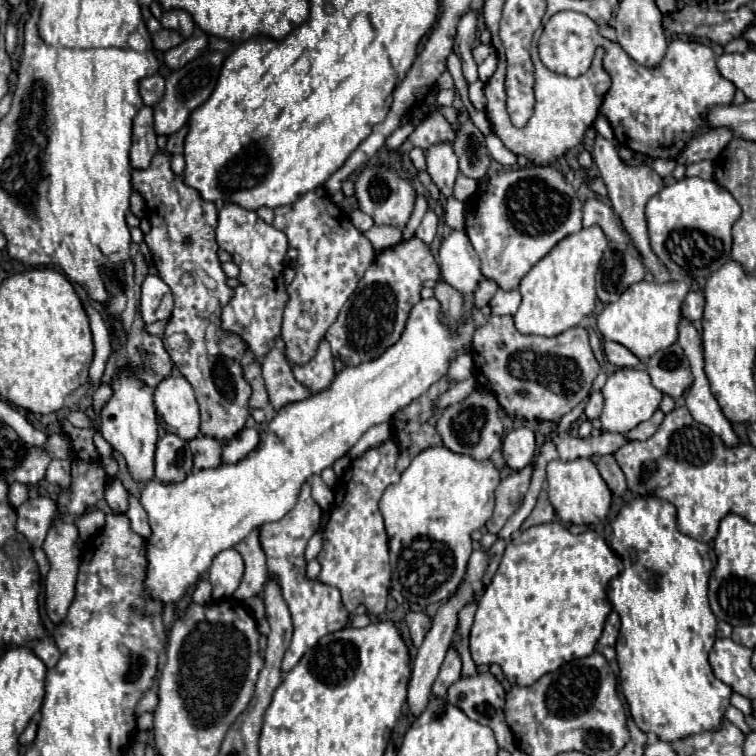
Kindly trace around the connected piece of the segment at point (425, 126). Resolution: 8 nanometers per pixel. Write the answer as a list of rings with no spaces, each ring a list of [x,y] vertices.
[[[432,111],[420,123],[420,127],[416,127],[416,131],[406,139],[406,143],[400,147],[400,153],[408,153],[412,147],[428,149],[436,141],[452,141],[452,139],[454,139],[452,125],[438,111]]]

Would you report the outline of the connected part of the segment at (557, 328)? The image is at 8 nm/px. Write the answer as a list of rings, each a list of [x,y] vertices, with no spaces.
[[[600,227],[582,229],[562,239],[544,259],[540,259],[520,281],[522,303],[514,315],[514,325],[522,335],[554,337],[580,325],[596,307],[594,277],[608,241]]]

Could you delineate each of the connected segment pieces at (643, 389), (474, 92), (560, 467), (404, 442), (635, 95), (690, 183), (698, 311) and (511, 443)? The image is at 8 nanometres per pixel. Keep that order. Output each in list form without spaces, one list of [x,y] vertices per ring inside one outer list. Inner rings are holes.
[[[616,369],[602,387],[602,393],[604,393],[604,411],[600,415],[600,421],[602,429],[610,433],[628,433],[638,423],[648,421],[662,401],[662,393],[650,383],[648,373],[642,369]]]
[[[480,79],[470,85],[470,101],[472,101],[472,105],[474,105],[476,109],[484,111],[486,99],[484,99],[484,87],[482,87],[482,81],[480,81]]]
[[[590,459],[550,461],[546,465],[546,483],[548,483],[548,501],[552,503],[560,521],[574,525],[592,525],[606,519],[612,505],[612,493]]]
[[[442,377],[438,383],[434,383],[422,397],[418,397],[410,407],[404,407],[396,413],[396,425],[394,425],[394,439],[400,447],[400,459],[398,459],[398,471],[402,473],[412,459],[432,447],[442,445],[442,439],[434,425],[430,425],[430,417],[434,415],[434,401],[452,387],[448,383],[448,377]]]
[[[674,37],[666,49],[666,55],[658,67],[642,67],[640,63],[634,63],[626,51],[614,41],[604,39],[600,43],[606,53],[604,53],[604,71],[612,77],[612,87],[608,89],[604,103],[600,107],[600,113],[606,115],[606,119],[612,125],[614,137],[622,147],[628,147],[636,153],[644,153],[652,159],[676,159],[678,153],[686,147],[686,143],[692,139],[696,131],[708,131],[708,127],[702,125],[702,115],[706,115],[708,109],[714,105],[730,105],[734,99],[736,87],[724,79],[716,67],[714,51],[696,41],[684,41]]]
[[[684,177],[666,185],[646,203],[650,247],[674,279],[704,283],[730,259],[732,225],[740,217],[740,205],[718,183],[700,177]]]
[[[690,291],[686,295],[686,299],[684,299],[684,305],[682,305],[682,317],[696,323],[696,321],[702,319],[702,311],[704,311],[704,295],[702,295],[702,291]]]
[[[516,427],[510,433],[506,433],[502,441],[502,457],[508,469],[520,471],[522,467],[528,467],[534,459],[534,431],[530,427]]]

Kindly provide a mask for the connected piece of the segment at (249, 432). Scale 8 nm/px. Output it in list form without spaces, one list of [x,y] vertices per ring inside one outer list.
[[[244,427],[234,439],[226,441],[222,447],[222,461],[224,463],[236,463],[240,459],[244,459],[260,441],[260,435],[256,429],[248,429]]]

